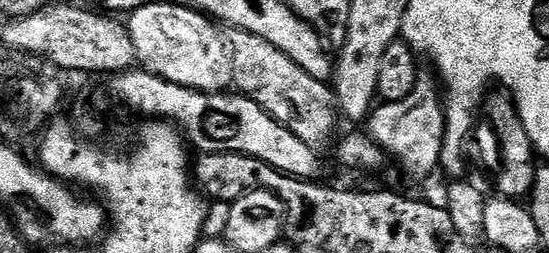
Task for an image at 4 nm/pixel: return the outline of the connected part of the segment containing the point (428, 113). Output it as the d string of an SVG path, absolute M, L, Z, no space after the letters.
M419 76L416 87L412 91L412 95L408 95L408 99L379 104L368 118L369 136L373 137L375 143L393 160L395 157L399 167L410 177L428 176L434 168L436 170L439 168L442 159L442 141L446 138L446 111L443 98L440 96L439 82L433 76L431 77Z

